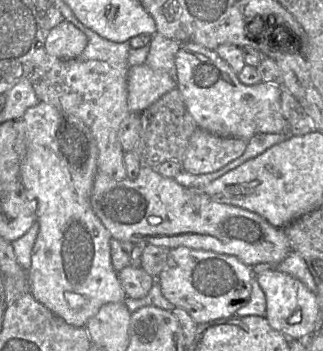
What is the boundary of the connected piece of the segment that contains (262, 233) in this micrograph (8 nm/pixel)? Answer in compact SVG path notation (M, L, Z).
M142 166L136 179L114 180L98 172L93 183L90 203L94 213L100 219L113 239L131 243L145 242L170 249L185 246L192 249L213 251L237 257L243 263L253 267L259 263L279 264L291 252L289 240L284 228L271 225L260 215L226 203L213 201L205 194L190 191L178 184L174 178L167 178L156 169Z

